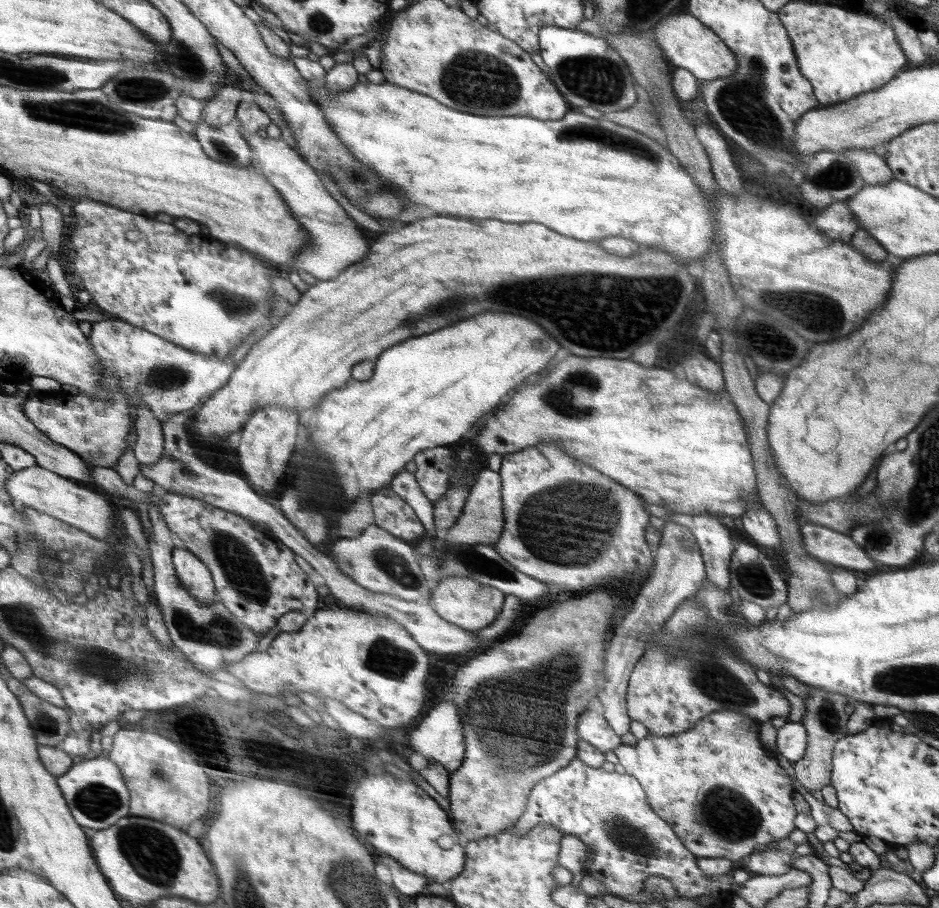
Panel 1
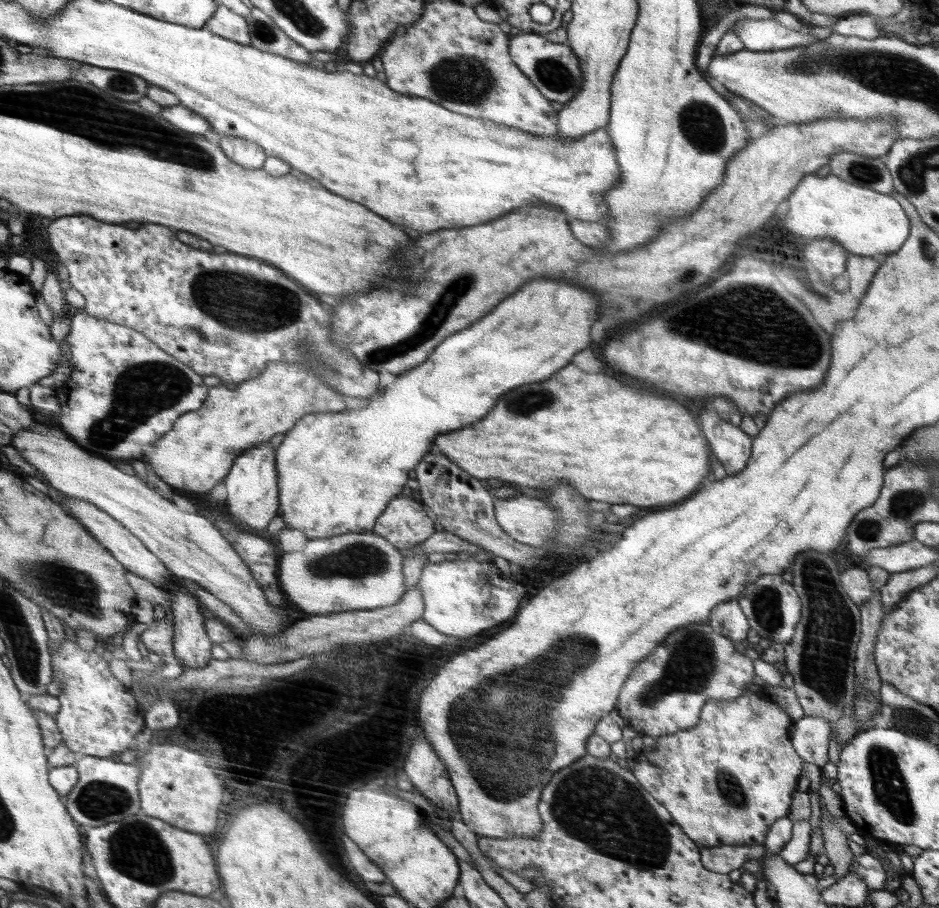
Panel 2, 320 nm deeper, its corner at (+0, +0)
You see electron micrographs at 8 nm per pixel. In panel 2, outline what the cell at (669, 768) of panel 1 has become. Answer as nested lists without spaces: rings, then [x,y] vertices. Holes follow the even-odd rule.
[[[752,692],[734,700],[708,702],[696,726],[658,737],[654,749],[638,753],[637,766],[631,770],[640,785],[669,809],[673,820],[700,847],[763,845],[772,823],[788,816],[792,798],[799,791],[798,780],[806,776],[806,759],[794,748],[794,723],[784,708]]]

